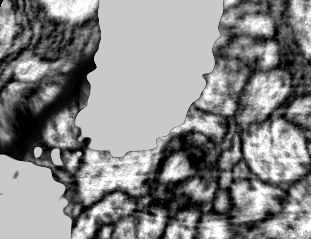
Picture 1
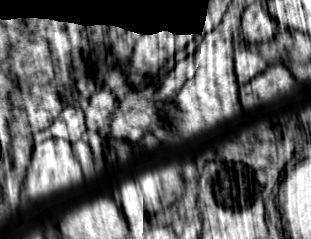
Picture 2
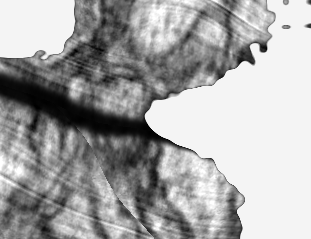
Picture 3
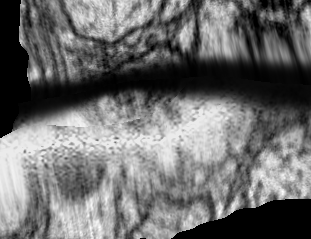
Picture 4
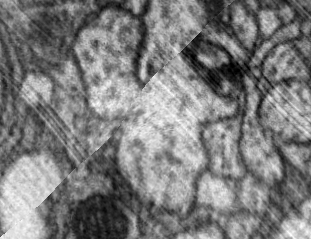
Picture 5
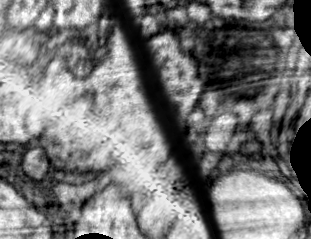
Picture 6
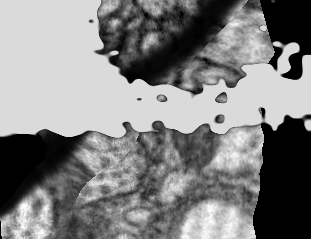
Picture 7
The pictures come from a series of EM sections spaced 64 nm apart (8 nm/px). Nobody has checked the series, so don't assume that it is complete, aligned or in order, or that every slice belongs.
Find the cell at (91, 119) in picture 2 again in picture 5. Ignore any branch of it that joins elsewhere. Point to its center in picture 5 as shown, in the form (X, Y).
(245, 30)

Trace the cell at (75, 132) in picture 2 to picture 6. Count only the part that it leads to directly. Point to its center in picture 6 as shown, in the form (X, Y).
(35, 0)

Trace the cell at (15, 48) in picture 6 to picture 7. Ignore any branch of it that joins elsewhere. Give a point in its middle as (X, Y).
(130, 8)

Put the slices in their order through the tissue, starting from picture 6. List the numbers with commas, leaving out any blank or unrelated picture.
6, 3, 7, 1, 5, 4, 2

